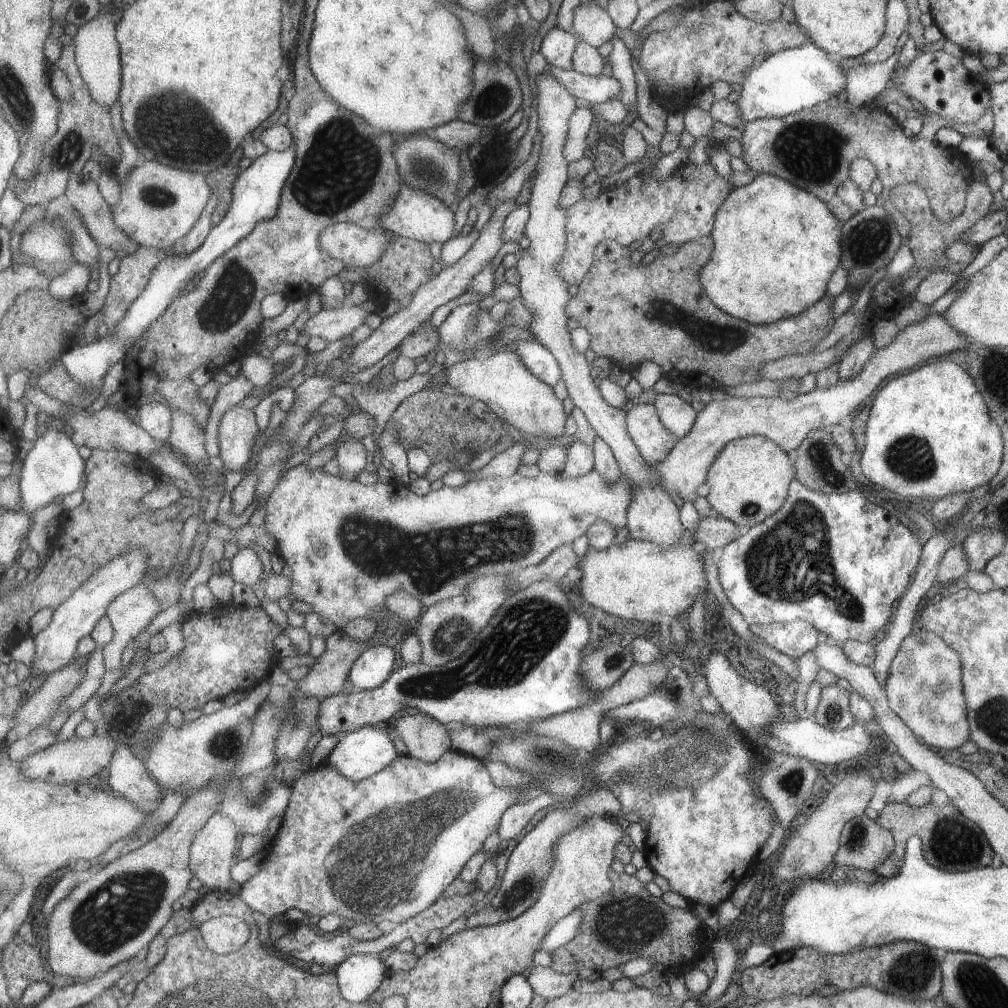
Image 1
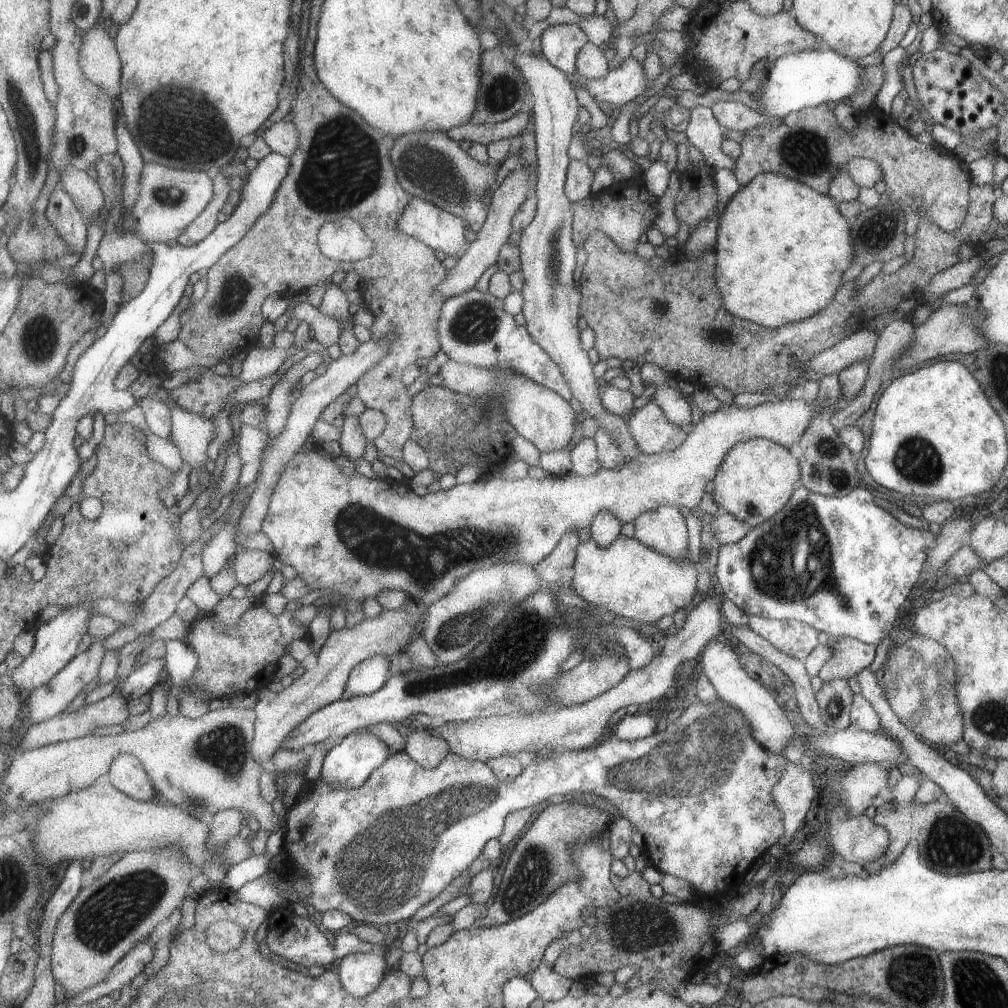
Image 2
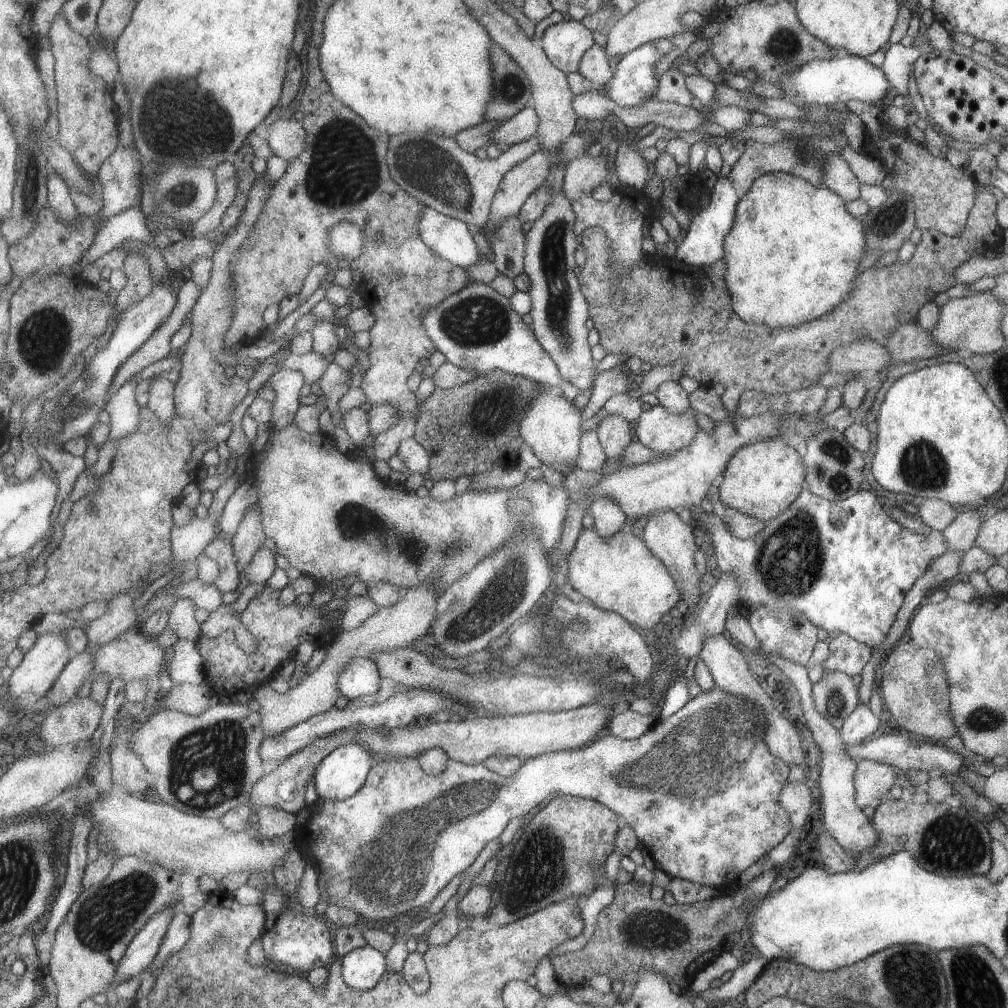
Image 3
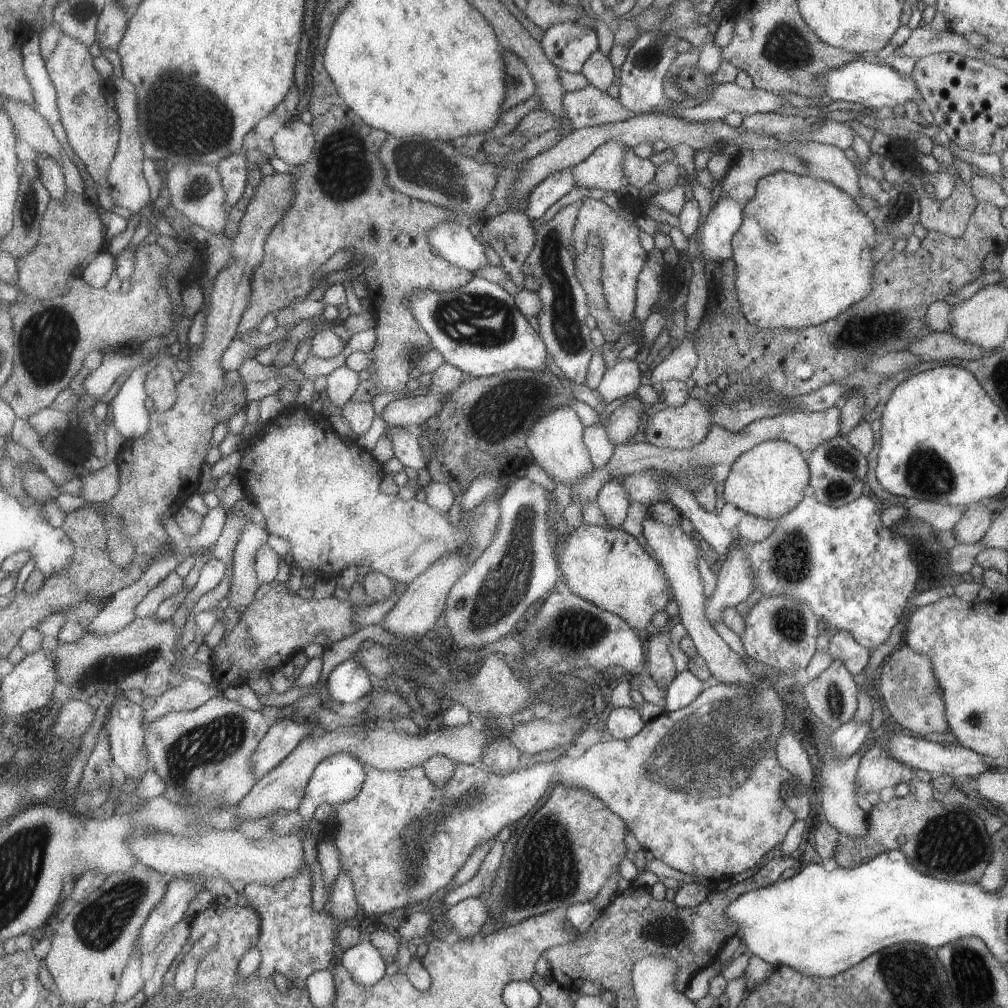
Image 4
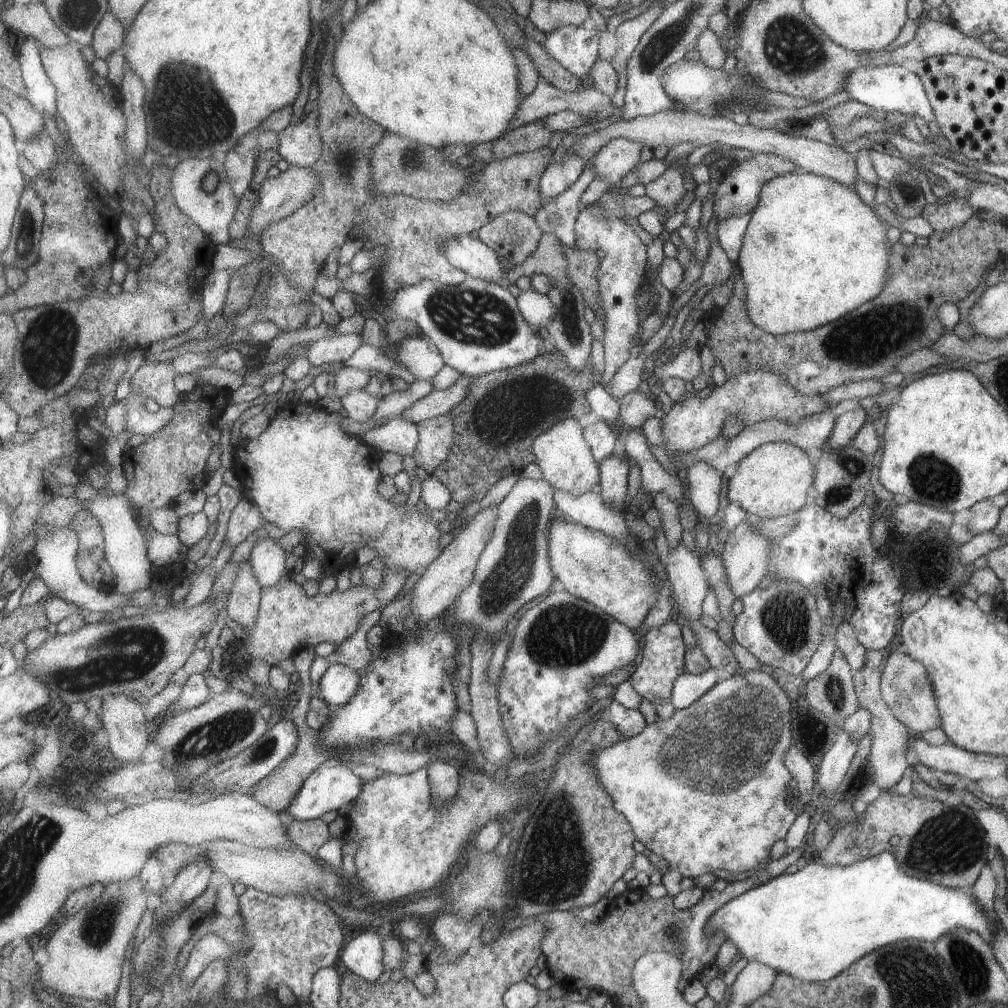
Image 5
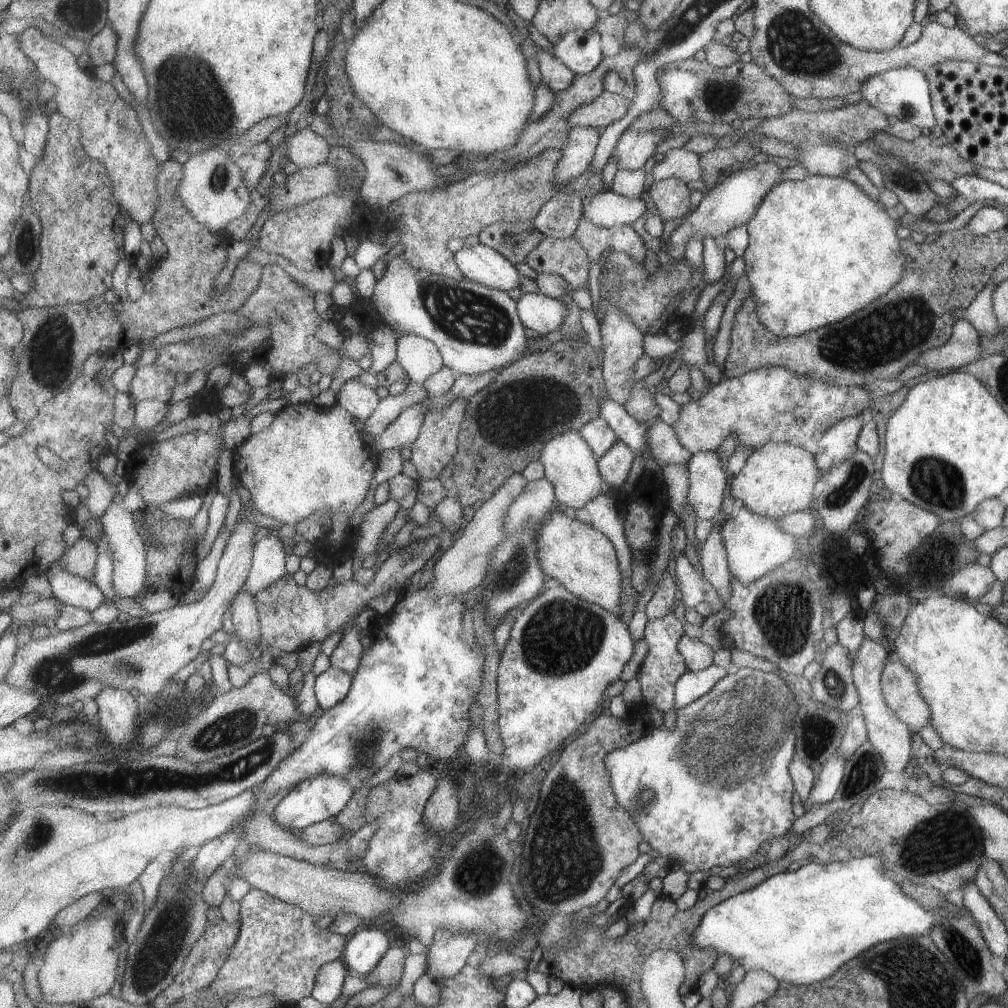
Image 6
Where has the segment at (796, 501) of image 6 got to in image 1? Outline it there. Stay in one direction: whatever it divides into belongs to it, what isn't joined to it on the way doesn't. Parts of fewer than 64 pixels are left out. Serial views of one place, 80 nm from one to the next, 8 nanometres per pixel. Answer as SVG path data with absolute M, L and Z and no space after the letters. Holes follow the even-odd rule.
M749 435L733 439L718 452L707 470L705 483L709 487L709 493L705 498L709 501L713 515L721 515L727 520L732 520L739 528L750 527L766 519L782 506L789 494L790 482L793 479L793 466L785 451L767 437Z

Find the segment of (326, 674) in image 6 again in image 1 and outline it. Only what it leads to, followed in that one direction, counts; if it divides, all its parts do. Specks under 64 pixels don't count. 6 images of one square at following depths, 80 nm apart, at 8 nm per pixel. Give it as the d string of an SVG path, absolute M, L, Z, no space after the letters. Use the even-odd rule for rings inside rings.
M375 645L365 651L350 672L354 689L366 691L380 687L397 669L396 650L385 645Z

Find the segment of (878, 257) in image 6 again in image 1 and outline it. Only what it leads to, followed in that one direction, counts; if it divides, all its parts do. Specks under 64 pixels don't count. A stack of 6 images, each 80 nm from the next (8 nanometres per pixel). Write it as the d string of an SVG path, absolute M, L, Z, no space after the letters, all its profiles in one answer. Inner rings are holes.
M754 176L745 186L735 187L715 211L710 232L713 250L700 272L699 282L710 301L724 313L755 324L769 324L797 316L825 294L825 284L842 256L841 222L819 197L789 184L778 176Z

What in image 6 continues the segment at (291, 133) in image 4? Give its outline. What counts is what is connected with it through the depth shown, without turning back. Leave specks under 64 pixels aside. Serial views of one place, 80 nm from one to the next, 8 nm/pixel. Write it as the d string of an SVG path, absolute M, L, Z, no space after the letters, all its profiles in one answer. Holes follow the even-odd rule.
M311 128L303 129L289 139L288 155L301 169L325 164L330 158L330 140Z

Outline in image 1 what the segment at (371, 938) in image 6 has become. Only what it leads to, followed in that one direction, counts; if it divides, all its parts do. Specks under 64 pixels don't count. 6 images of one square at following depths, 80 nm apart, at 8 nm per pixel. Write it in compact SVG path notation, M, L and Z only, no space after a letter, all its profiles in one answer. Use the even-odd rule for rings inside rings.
M351 955L334 969L342 995L352 1003L365 1002L386 979L389 970L376 955Z

